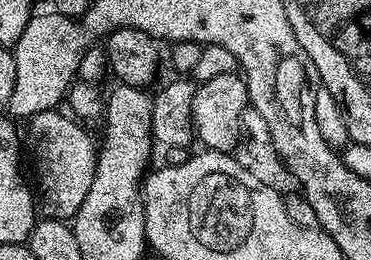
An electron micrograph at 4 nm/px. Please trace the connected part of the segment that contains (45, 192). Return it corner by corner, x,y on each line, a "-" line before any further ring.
55,108
29,118
26,123
28,129
25,128
24,135
38,171
36,189
43,214
49,218
68,221
75,218
87,192
90,191
96,174
98,147
75,118
60,112
61,110

